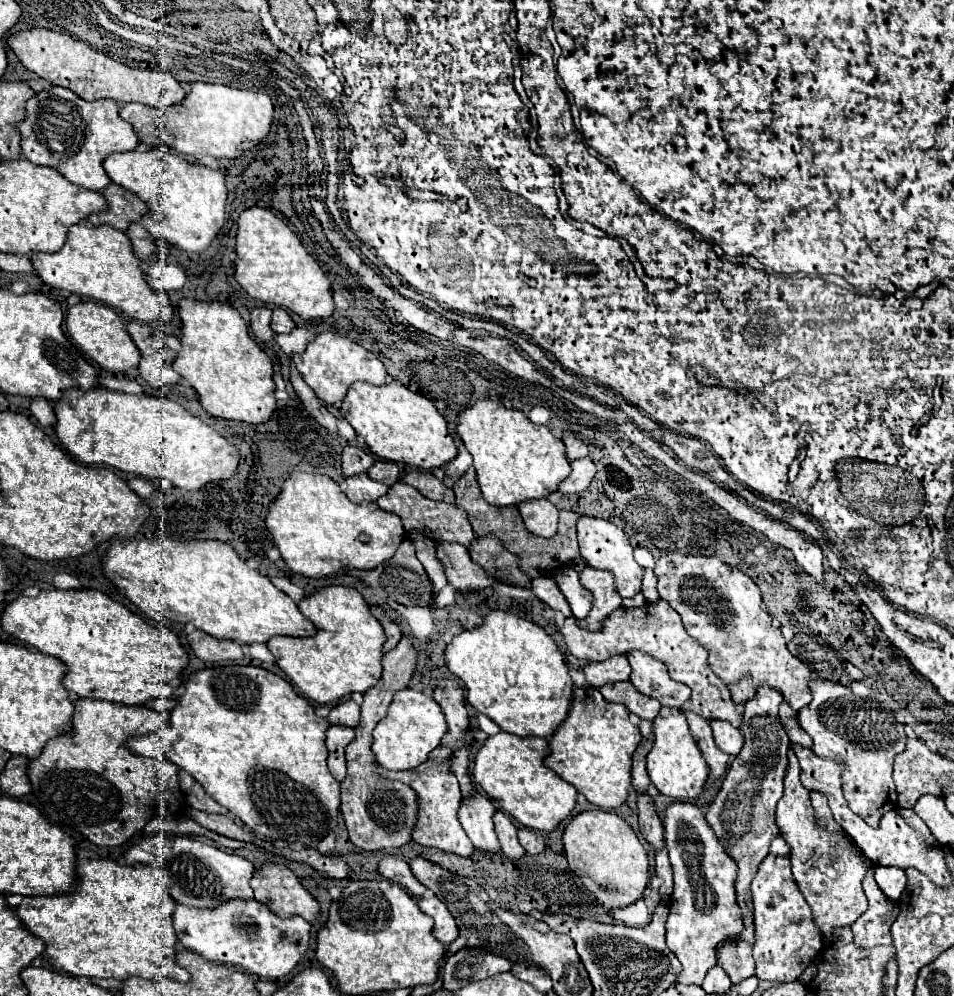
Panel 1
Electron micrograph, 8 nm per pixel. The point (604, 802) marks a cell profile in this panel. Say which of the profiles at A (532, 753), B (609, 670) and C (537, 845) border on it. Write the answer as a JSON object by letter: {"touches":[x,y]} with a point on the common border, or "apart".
{"A":{"touches":[555,771]},"B":{"touches":[593,686]},"C":"apart"}

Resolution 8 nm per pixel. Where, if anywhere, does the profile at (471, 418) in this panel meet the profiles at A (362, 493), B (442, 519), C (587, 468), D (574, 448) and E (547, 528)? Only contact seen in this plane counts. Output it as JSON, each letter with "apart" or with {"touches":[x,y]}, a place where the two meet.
{"A":"apart","B":"apart","C":{"touches":[566,477]},"D":{"touches":[564,450]},"E":{"touches":[530,499]}}

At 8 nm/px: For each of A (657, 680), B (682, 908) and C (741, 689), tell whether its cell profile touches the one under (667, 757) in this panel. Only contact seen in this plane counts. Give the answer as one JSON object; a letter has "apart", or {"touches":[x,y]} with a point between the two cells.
{"A":{"touches":[672,706]},"B":{"touches":[684,801]},"C":"apart"}

